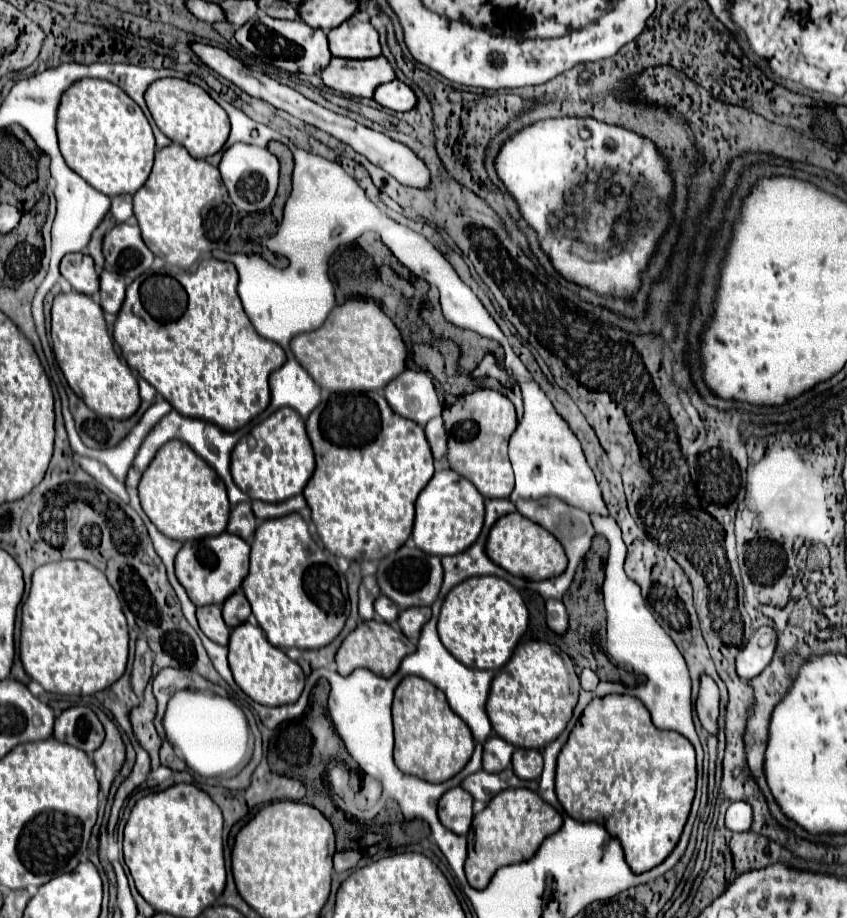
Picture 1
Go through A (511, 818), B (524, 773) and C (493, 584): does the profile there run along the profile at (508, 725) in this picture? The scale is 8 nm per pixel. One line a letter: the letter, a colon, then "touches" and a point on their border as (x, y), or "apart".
A: apart
B: touches (528, 748)
C: touches (509, 656)

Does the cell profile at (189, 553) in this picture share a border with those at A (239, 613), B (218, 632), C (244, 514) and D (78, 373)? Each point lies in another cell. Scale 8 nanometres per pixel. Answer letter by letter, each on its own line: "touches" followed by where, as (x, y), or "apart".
A: touches (230, 595)
B: touches (209, 604)
C: touches (237, 535)
D: apart

